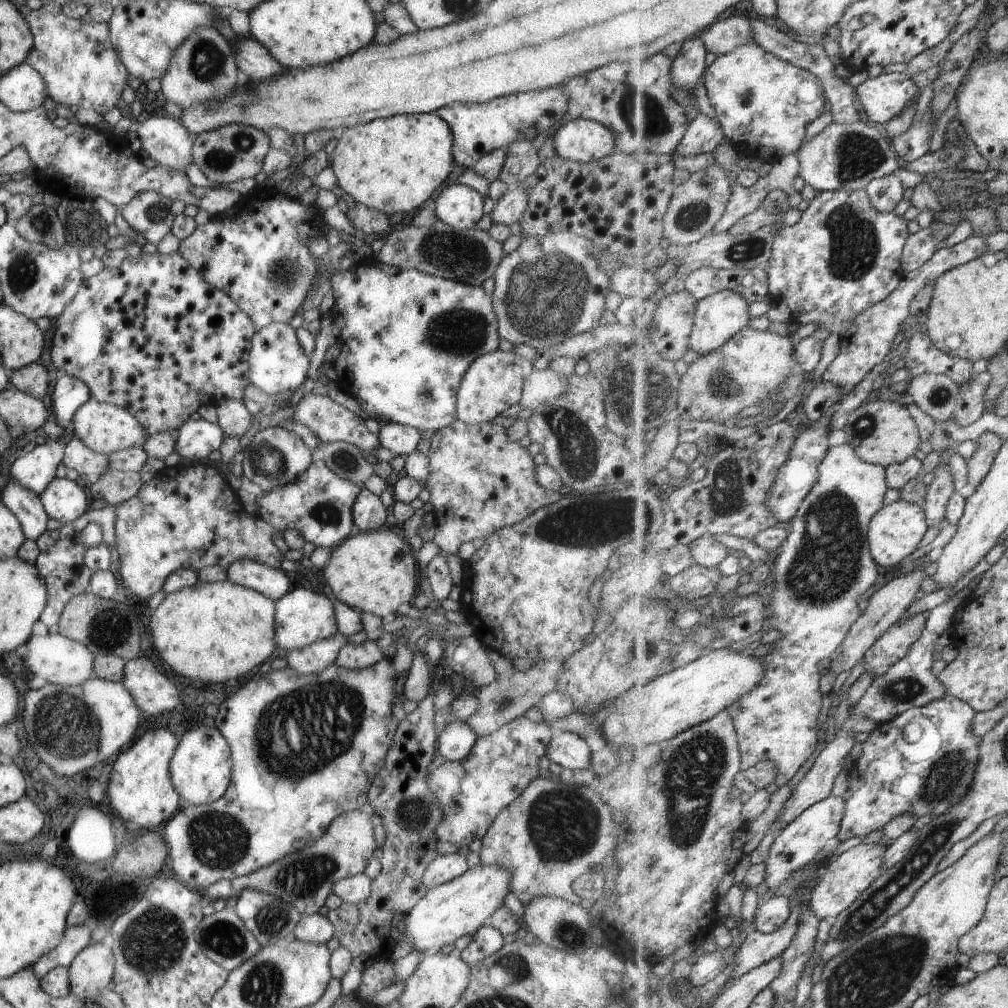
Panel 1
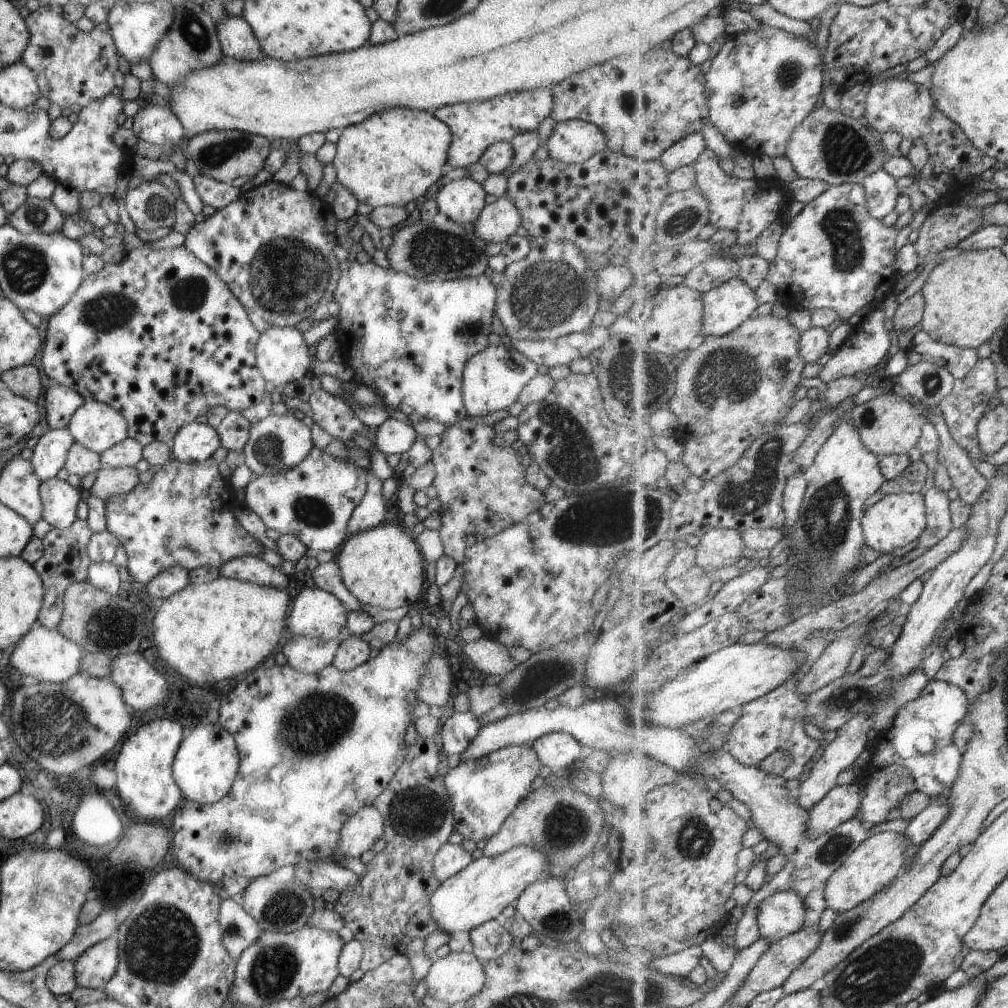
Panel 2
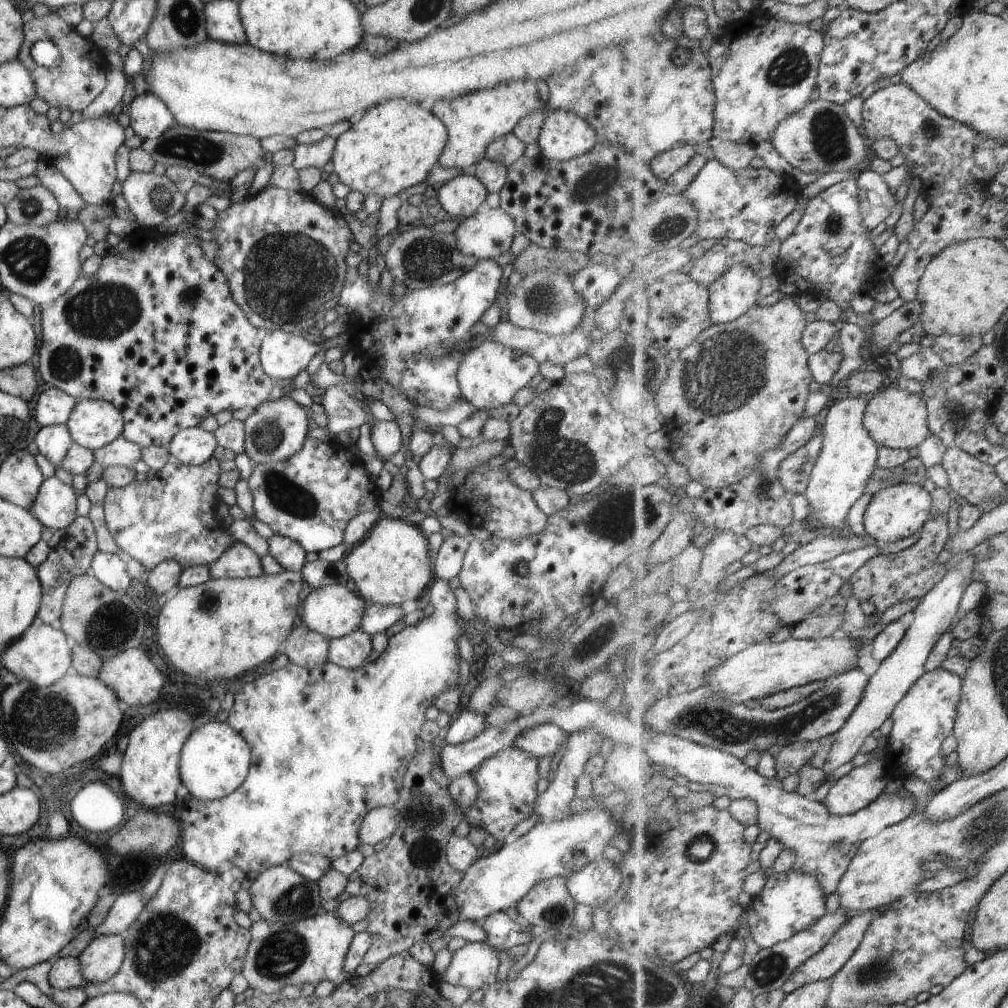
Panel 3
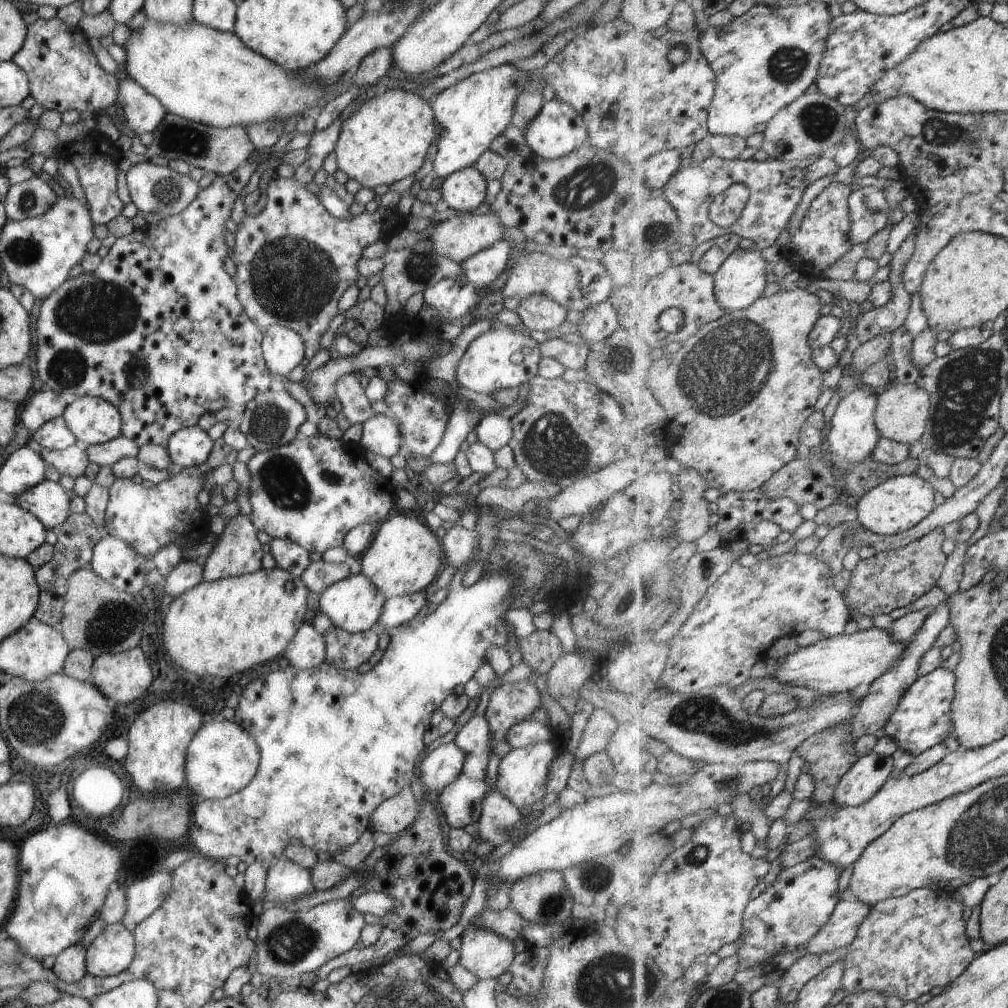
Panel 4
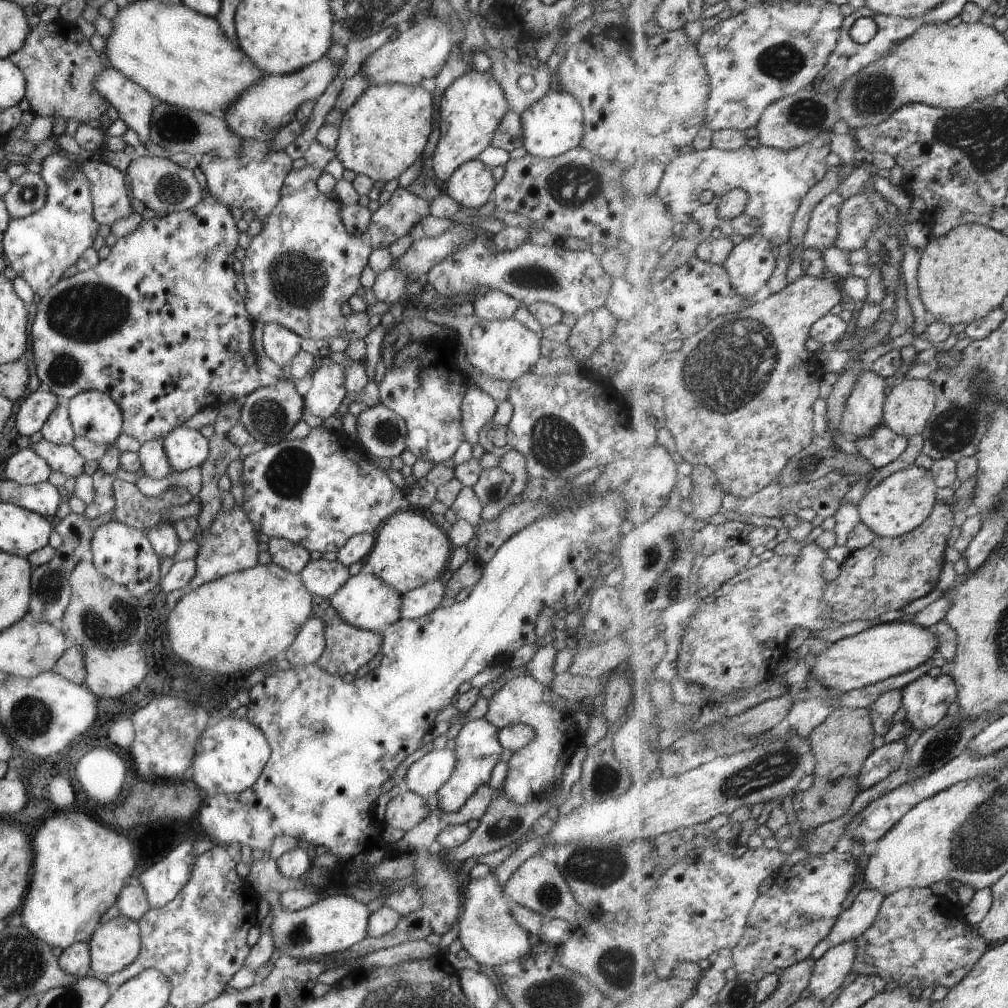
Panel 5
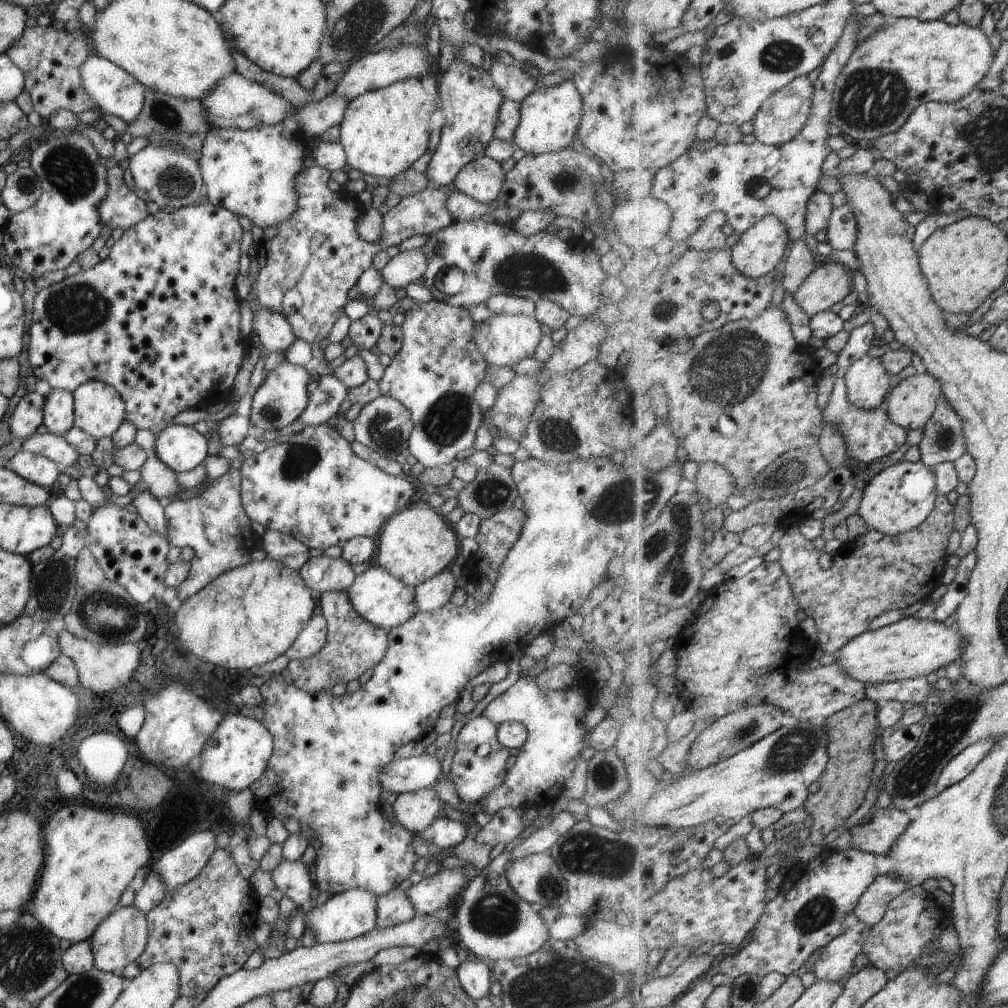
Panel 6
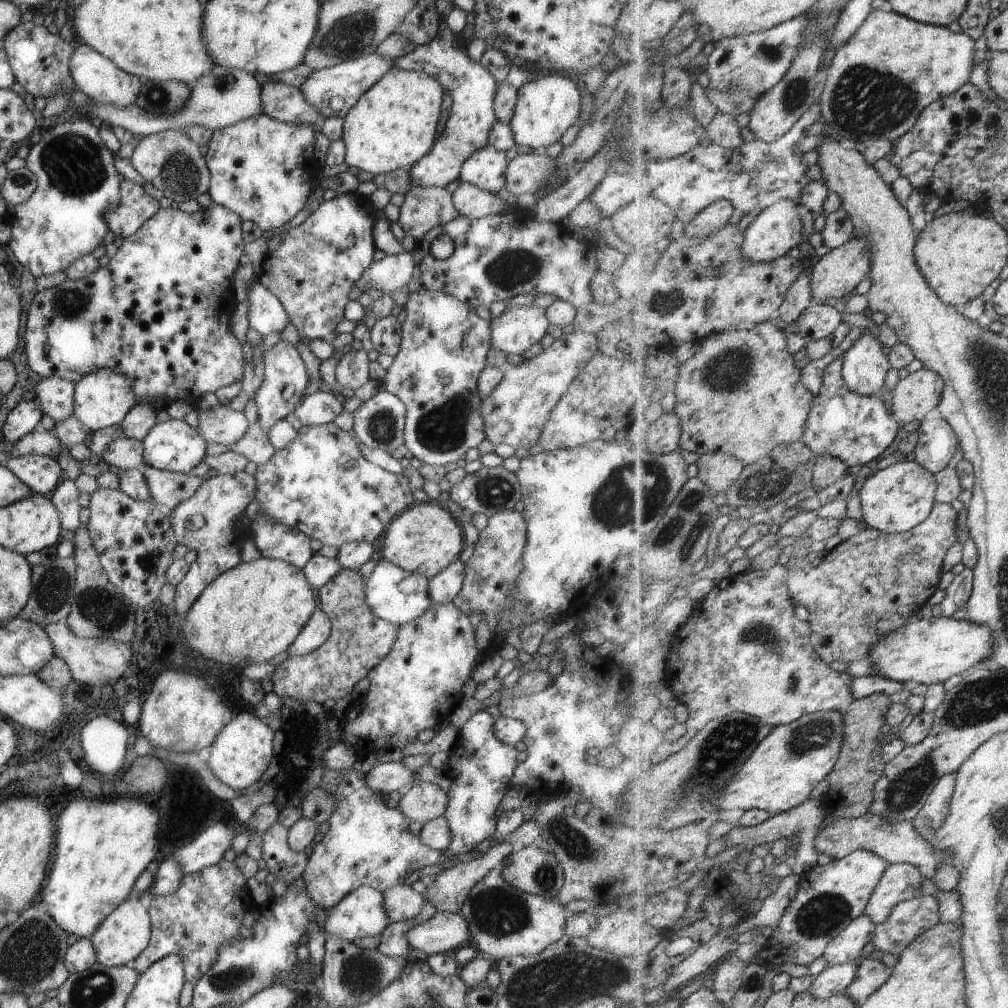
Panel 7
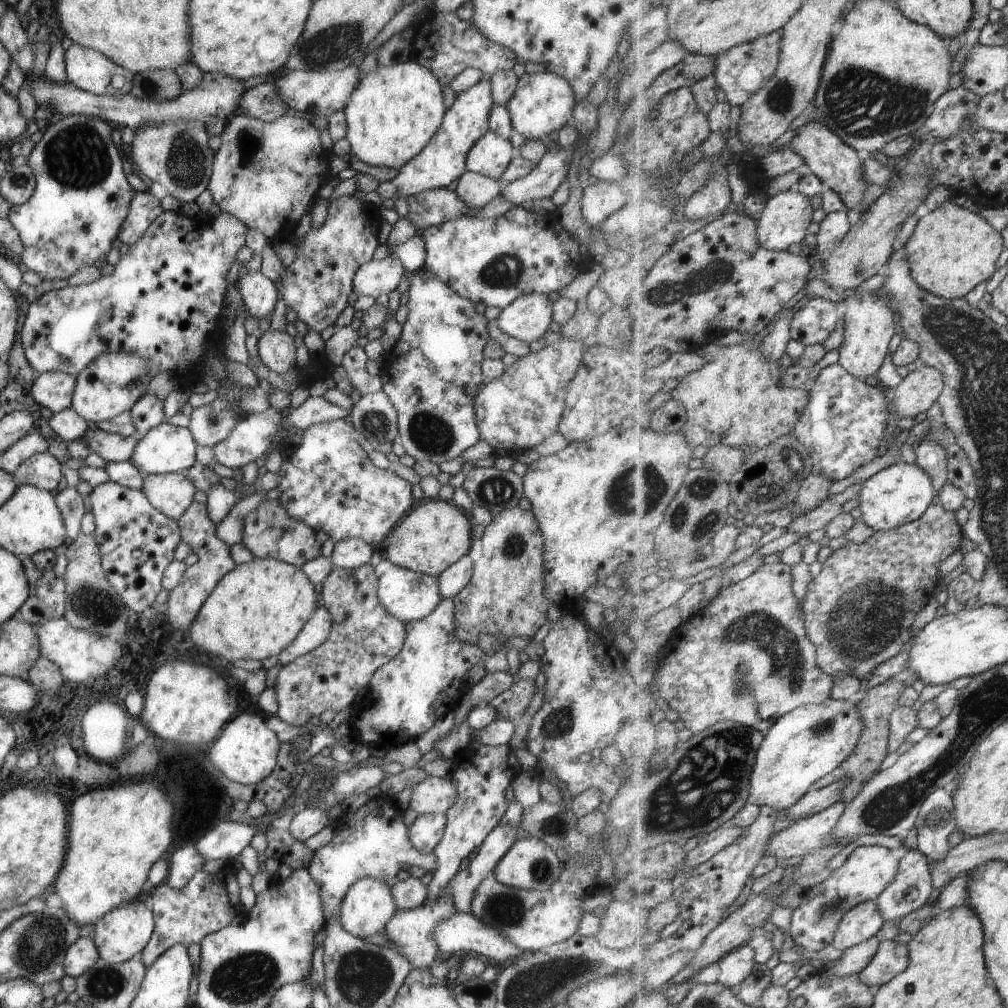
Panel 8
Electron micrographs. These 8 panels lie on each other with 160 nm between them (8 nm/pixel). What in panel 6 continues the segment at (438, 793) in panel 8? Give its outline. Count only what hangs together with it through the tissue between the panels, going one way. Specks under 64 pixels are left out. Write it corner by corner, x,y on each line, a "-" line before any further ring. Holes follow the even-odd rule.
432,787
401,793
391,804
391,810
402,830
420,834
442,815
443,804

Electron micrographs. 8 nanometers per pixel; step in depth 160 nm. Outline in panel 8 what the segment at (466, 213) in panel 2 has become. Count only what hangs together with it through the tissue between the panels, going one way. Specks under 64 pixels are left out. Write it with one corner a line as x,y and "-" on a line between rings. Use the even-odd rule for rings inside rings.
488,128
483,133
483,136
480,136
467,151
464,170
479,173
483,176
488,176
489,178
499,179
501,173
509,164
511,157
514,156
514,150
515,149
511,147
508,138
506,139
501,135
496,135

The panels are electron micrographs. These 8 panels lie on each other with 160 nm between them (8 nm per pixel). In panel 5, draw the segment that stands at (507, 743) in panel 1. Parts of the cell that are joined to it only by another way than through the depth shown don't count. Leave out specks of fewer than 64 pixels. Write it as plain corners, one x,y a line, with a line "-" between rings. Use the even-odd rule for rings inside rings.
517,675
506,682
489,698
484,720
497,728
520,722
534,728
532,740
521,749
514,751
507,761
503,794
515,804
528,804
533,800
546,798
545,788
549,788
562,776
570,755
567,754
568,739
565,737
563,719
559,710
553,708
550,688
533,680
531,676

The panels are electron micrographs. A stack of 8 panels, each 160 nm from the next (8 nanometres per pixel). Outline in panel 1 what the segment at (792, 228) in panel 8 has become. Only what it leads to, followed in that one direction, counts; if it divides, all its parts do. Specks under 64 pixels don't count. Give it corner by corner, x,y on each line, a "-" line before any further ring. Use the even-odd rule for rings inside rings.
721,291
698,301
695,325
689,341
690,354
700,356
720,349
749,324
750,317
750,302
737,291

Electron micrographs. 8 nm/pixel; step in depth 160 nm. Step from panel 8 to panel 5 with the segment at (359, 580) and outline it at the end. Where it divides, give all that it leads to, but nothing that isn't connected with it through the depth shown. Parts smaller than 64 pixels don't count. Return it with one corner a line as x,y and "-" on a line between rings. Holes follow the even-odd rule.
330,609
326,610
324,619
324,650
314,663
314,666
319,666
324,672
341,677
345,674
354,674
380,652
382,640
379,633
353,628

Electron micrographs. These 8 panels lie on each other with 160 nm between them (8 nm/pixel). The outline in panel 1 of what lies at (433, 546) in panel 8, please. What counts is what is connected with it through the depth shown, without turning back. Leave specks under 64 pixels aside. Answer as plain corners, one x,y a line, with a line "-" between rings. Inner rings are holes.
379,527
375,530
353,531
331,551
330,557
322,567
326,582
326,592
357,612
369,613
382,620
389,619
401,604
411,603
418,589
418,567
415,551
394,531

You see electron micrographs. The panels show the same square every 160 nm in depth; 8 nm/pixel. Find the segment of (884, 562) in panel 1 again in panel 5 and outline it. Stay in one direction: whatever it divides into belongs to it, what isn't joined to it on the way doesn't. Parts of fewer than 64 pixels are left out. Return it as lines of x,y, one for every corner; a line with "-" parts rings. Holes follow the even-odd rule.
911,465
883,479
860,500
858,512
878,537
898,538
913,533
920,528
937,508
937,484
930,470

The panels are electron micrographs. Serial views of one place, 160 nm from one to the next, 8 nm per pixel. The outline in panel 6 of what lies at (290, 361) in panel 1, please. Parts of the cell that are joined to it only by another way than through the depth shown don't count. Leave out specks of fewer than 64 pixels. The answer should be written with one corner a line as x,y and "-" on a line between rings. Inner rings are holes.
255,309
256,313
252,316
251,328
255,332
259,342
262,344
263,350
270,352
284,352
284,350
296,339
292,333
289,321
275,311
269,309

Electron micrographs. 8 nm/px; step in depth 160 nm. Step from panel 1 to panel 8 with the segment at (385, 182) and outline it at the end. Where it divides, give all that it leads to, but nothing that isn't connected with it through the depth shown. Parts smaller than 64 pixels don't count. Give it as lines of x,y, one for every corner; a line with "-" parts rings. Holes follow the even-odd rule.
413,60
391,66
378,64
375,70
361,76
343,108
346,120
344,137
350,144
351,155
368,166
390,169
403,166
429,142
441,124
445,112
441,87
428,68
418,65

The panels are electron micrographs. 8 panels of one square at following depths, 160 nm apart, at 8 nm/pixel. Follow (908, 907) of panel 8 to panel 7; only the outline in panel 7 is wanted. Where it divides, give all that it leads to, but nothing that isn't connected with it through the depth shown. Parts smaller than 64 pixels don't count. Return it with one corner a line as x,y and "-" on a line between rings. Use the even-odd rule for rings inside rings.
893,863
888,866
884,877
875,889
873,896
867,905
867,916
877,925
884,923
893,912
893,909
903,901
910,901
922,897
924,874
915,865
909,863

